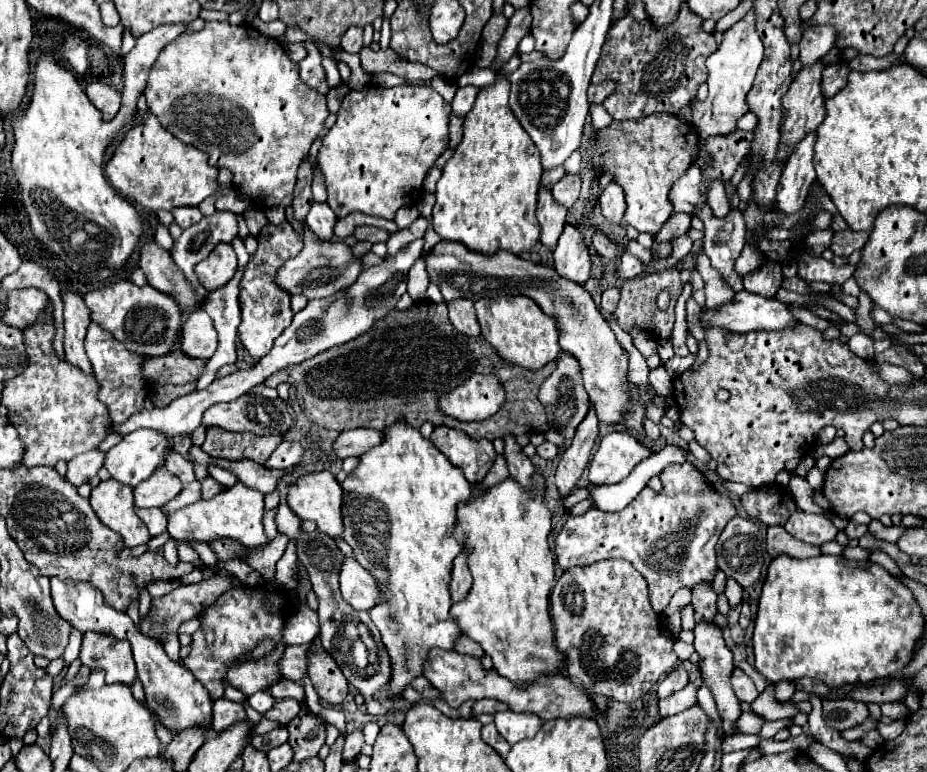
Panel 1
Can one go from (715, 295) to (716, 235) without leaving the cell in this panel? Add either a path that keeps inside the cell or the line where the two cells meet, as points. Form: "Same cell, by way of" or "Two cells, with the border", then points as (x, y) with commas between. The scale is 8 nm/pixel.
Two cells, with the border (702, 250), (711, 260), (711, 265), (723, 275), (733, 288), (733, 291), (736, 292)

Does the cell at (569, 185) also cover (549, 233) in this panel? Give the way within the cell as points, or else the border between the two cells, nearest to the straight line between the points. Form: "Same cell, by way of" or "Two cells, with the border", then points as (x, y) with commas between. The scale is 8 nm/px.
Two cells, with the border (552, 186), (552, 194), (555, 198), (555, 201), (557, 201), (559, 205), (563, 205), (563, 207), (566, 207), (568, 210)

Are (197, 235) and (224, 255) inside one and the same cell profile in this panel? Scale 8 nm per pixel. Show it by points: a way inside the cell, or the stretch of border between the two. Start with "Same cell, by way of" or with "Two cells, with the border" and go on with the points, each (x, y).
Two cells, with the border (208, 292), (203, 286), (198, 284), (198, 277), (194, 270), (195, 265), (204, 261), (218, 244), (232, 245)

